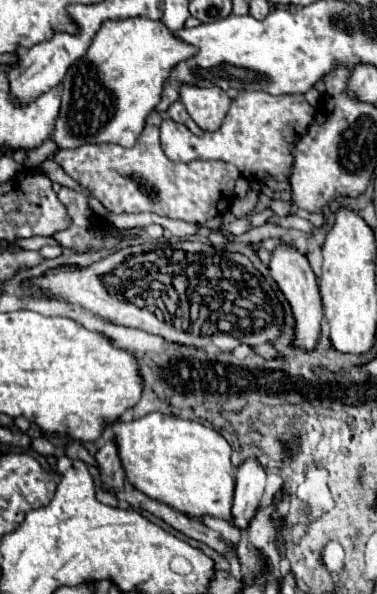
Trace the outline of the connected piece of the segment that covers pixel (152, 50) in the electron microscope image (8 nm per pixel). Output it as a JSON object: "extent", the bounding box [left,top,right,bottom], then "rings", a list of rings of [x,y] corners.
{"extent":[52,19,196,149],"rings":[[[128,19],[104,21],[88,47],[86,57],[72,65],[62,81],[62,105],[54,123],[52,141],[58,149],[76,149],[86,143],[114,143],[132,147],[144,129],[148,113],[158,105],[162,85],[172,65],[192,57],[196,49],[172,35],[162,21]]]}

